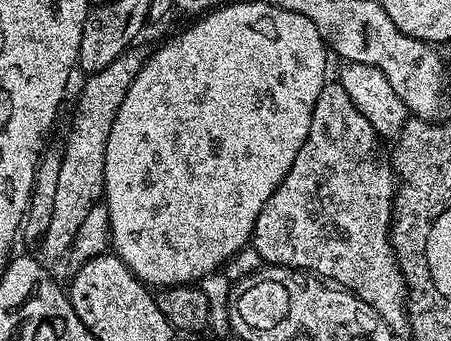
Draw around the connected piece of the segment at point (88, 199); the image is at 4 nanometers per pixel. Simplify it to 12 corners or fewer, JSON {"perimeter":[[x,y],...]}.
{"perimeter":[[150,49],[83,79],[56,173],[44,253],[72,248],[101,204],[106,139]]}

